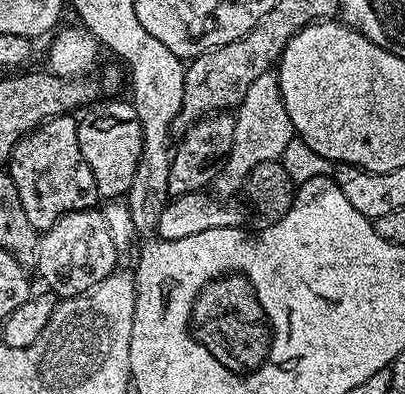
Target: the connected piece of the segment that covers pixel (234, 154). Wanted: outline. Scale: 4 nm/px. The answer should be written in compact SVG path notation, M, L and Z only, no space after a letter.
M270 72L251 80L247 96L243 96L241 105L235 111L235 140L221 173L217 175L216 193L221 196L236 195L233 193L244 187L245 178L255 167L264 162L278 161L287 144L294 141L294 138L293 125L285 111L276 73Z

